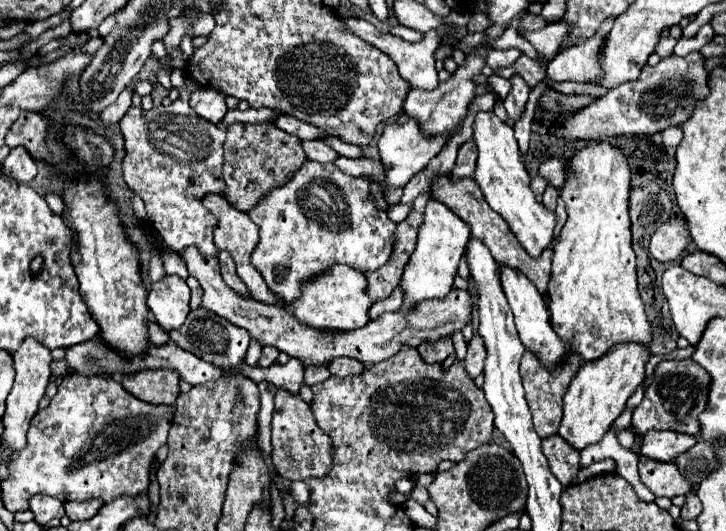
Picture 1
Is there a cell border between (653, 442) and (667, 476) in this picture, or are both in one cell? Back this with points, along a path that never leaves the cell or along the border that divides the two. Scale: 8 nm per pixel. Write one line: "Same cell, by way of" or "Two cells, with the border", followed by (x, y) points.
Two cells, with the border (640, 455), (648, 456), (649, 459), (659, 460), (660, 462), (675, 461)

